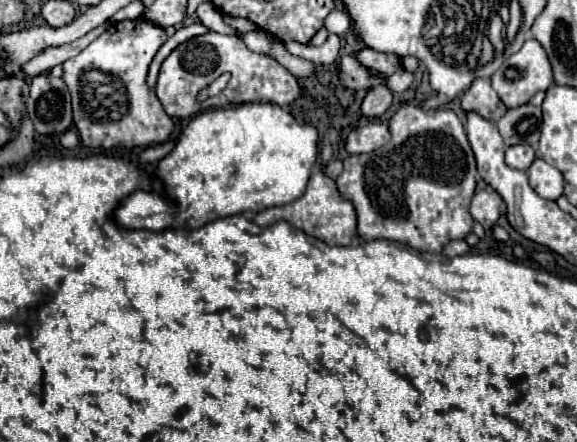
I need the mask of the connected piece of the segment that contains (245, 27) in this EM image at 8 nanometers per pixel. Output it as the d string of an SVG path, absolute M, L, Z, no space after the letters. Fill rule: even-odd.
M224 16L224 22L226 22L228 26L232 26L232 28L236 28L238 32L250 32L250 30L254 30L254 24L252 24L250 20L246 20L246 18L232 18L232 16Z

